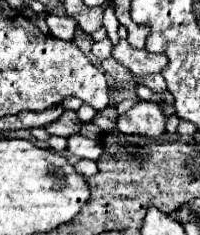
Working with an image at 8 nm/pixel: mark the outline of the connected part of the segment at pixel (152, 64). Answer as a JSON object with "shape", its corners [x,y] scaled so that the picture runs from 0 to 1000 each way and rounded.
{"shape":[[[600,170],[590,196],[570,196],[560,238],[630,289],[670,332],[710,332],[740,315],[800,315],[840,281],[830,230],[760,230],[740,213],[680,213],[630,170]]]}

